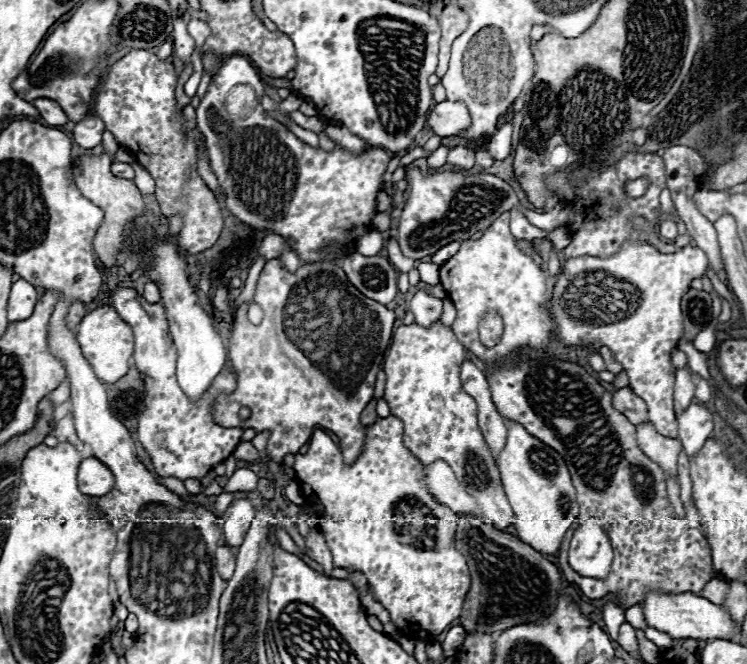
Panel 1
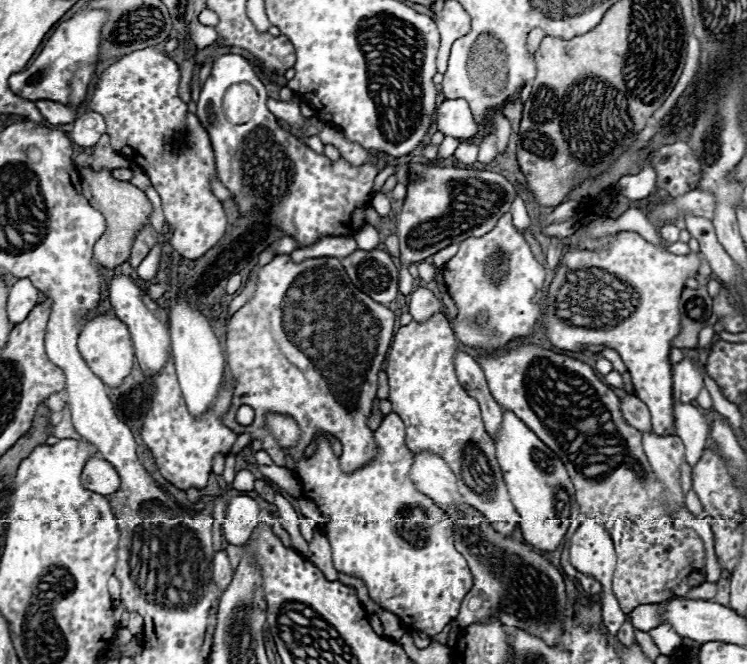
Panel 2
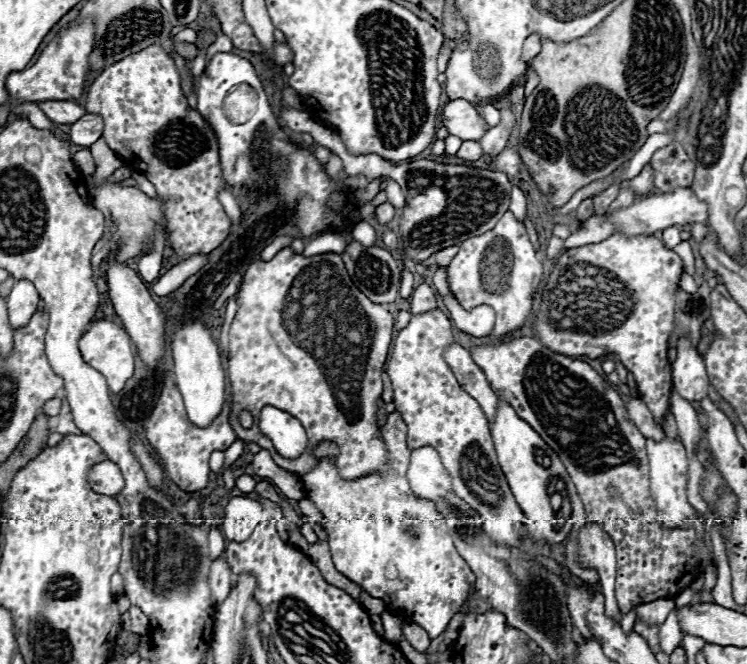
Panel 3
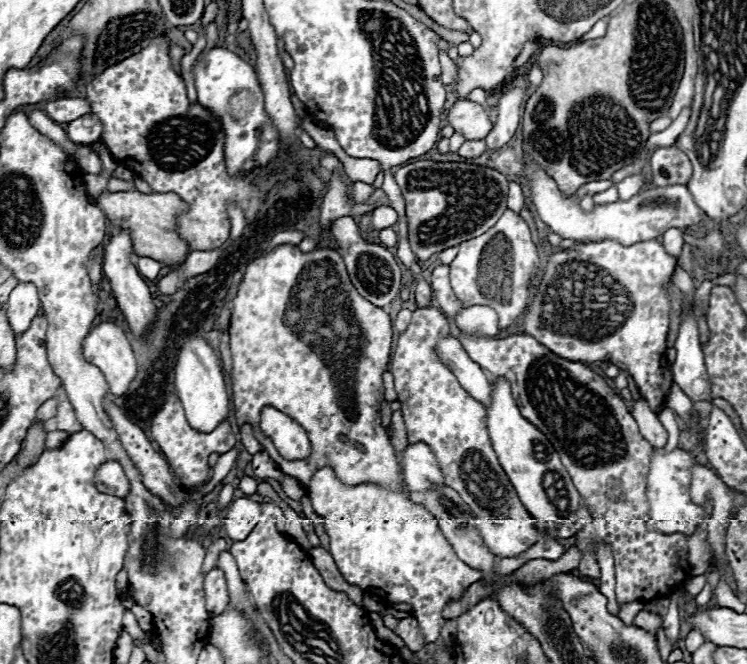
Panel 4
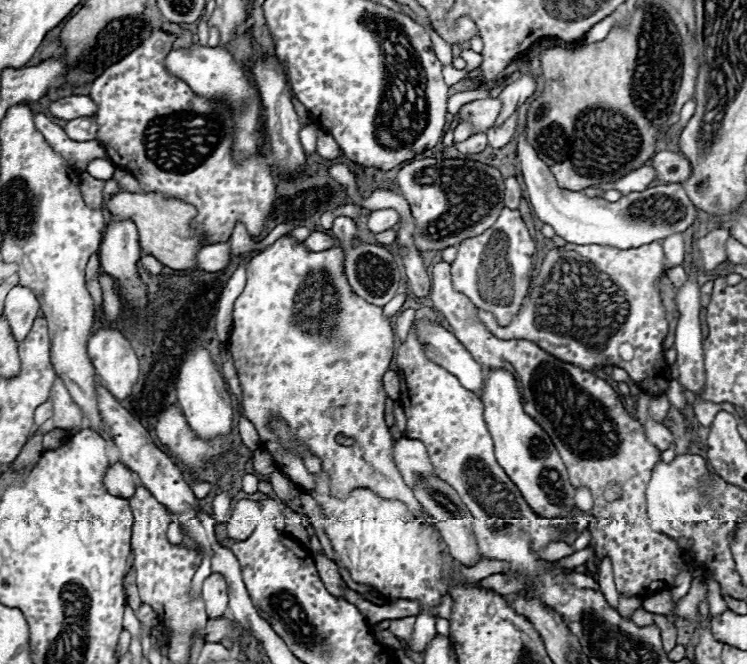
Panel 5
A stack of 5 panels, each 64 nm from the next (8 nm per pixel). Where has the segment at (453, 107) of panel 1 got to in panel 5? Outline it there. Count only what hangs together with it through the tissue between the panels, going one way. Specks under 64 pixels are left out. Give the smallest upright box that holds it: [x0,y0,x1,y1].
[456,96,502,134]

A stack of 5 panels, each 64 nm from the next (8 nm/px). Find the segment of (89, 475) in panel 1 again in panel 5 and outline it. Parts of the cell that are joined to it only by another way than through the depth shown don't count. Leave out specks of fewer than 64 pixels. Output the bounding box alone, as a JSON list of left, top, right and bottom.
[104,462,138,500]

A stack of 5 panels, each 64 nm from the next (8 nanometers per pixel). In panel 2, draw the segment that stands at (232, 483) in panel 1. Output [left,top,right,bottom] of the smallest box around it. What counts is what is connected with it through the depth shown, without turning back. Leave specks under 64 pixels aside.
[232,470,254,492]

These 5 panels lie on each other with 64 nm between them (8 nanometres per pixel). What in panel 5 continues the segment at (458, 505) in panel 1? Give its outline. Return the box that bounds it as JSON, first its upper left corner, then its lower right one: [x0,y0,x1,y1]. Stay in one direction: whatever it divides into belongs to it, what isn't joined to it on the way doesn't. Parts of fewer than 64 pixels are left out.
[392,436,434,486]

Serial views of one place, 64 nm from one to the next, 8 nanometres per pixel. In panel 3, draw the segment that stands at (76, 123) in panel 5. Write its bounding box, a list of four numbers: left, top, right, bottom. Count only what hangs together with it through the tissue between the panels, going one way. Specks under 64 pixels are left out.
[68,114,104,148]

